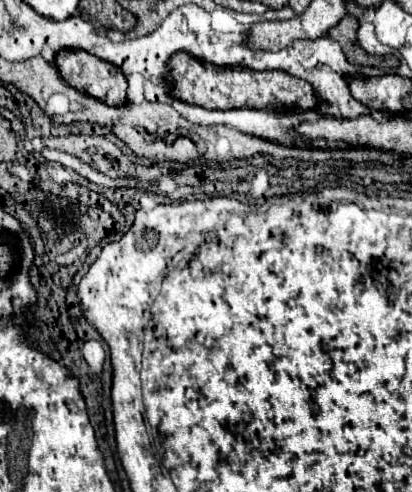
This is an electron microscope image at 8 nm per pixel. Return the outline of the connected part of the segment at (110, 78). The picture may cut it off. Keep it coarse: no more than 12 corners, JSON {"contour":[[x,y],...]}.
{"contour":[[59,50],[55,68],[75,90],[109,106],[127,102],[117,66],[85,50]]}

